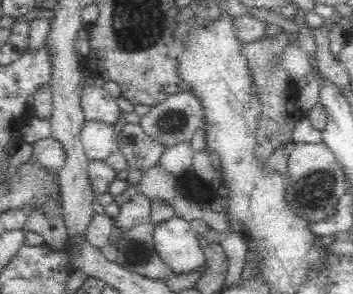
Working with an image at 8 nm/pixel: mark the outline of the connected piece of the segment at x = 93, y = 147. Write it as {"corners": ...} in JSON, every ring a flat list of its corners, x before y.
{"corners":[[87,120,80,132,80,139,87,158,105,160,113,151,117,151,113,126,97,120]]}

